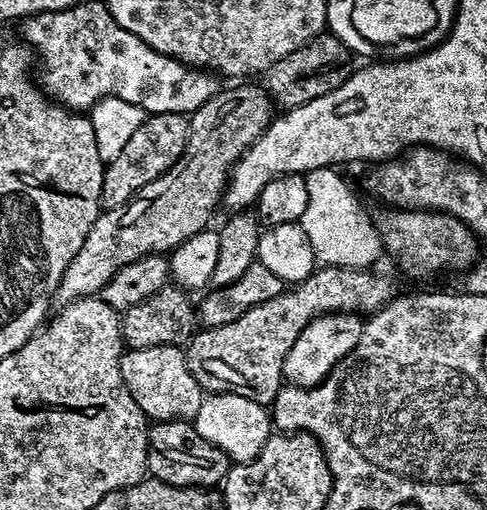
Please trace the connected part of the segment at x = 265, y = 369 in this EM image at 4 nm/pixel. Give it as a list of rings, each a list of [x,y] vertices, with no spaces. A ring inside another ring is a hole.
[[[319,266],[308,278],[289,289],[283,290],[281,295],[272,297],[272,301],[264,301],[264,305],[256,305],[244,313],[244,317],[236,317],[228,325],[207,327],[199,330],[190,339],[185,348],[188,369],[192,369],[192,377],[202,386],[206,393],[229,393],[248,397],[248,401],[256,401],[263,405],[273,404],[278,396],[278,390],[284,386],[282,366],[292,349],[296,345],[296,337],[314,319],[322,315],[336,315],[339,313],[375,313],[395,298],[394,287],[382,275],[373,275],[370,269],[355,269],[353,267]]]

